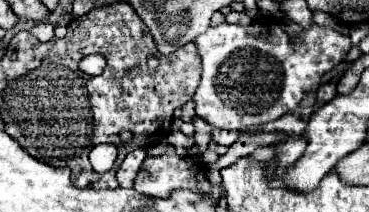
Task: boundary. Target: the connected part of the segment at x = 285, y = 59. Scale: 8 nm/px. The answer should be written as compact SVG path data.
M253 20L249 26L223 22L217 28L209 28L207 32L195 38L195 46L203 62L201 82L193 96L195 114L201 116L213 128L243 130L247 126L271 122L293 112L307 94L317 92L317 88L321 86L321 78L345 58L351 48L351 40L349 36L343 36L333 28L319 24L311 24L309 28L303 28L299 36L289 38L281 24Z

